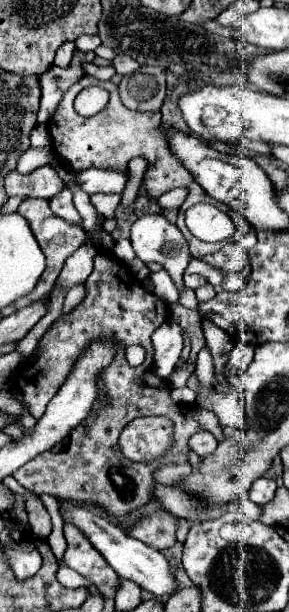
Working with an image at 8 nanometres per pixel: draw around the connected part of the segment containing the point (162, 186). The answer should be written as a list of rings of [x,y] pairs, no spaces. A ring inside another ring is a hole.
[[[90,75],[82,77],[78,83],[74,83],[62,103],[60,103],[60,111],[56,115],[56,121],[52,123],[50,133],[52,133],[52,141],[54,141],[54,153],[58,155],[58,159],[64,159],[64,163],[68,163],[74,171],[78,169],[92,169],[92,167],[124,167],[126,171],[126,165],[132,157],[144,157],[152,167],[146,169],[144,173],[144,185],[146,189],[150,189],[150,199],[158,199],[160,195],[164,195],[166,191],[170,189],[176,189],[176,187],[186,187],[190,193],[180,209],[180,221],[178,221],[178,229],[182,231],[184,239],[188,241],[190,245],[190,255],[192,257],[204,257],[204,255],[210,255],[210,253],[216,253],[220,251],[220,247],[224,247],[228,241],[220,241],[220,243],[206,243],[206,241],[200,241],[200,239],[194,239],[190,235],[190,231],[186,229],[184,225],[184,211],[196,203],[210,203],[210,205],[216,205],[218,209],[222,209],[224,213],[228,213],[232,219],[234,219],[234,225],[236,225],[236,233],[230,237],[230,243],[232,241],[238,241],[246,231],[252,231],[252,227],[248,225],[248,221],[232,211],[228,205],[208,197],[200,185],[194,183],[194,179],[190,177],[190,173],[180,165],[176,163],[176,159],[172,155],[168,155],[168,147],[166,147],[166,139],[160,135],[158,131],[158,125],[160,125],[160,113],[140,113],[140,111],[132,111],[128,107],[122,105],[120,97],[118,97],[118,87],[112,83],[112,81],[98,81]],[[90,85],[100,85],[104,87],[106,91],[110,91],[110,101],[108,105],[104,107],[104,111],[100,111],[98,115],[94,117],[82,117],[74,111],[72,103],[74,103],[74,97],[84,89],[84,87],[90,87]]]

